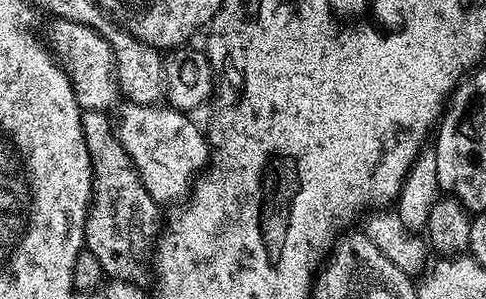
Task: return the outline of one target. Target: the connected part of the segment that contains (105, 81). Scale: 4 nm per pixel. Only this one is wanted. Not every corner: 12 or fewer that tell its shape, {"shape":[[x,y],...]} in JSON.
{"shape":[[50,23],[46,44],[80,110],[120,100],[115,56],[85,23]]}

